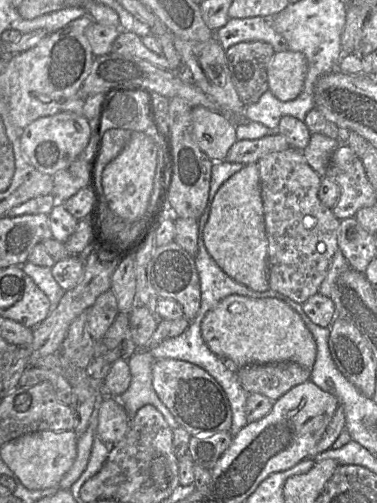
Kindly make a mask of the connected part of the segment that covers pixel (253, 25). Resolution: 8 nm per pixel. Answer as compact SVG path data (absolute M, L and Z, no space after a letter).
M274 16L229 18L228 22L215 32L215 37L224 50L234 44L262 41L272 46L275 53L288 49L284 38L273 28Z

